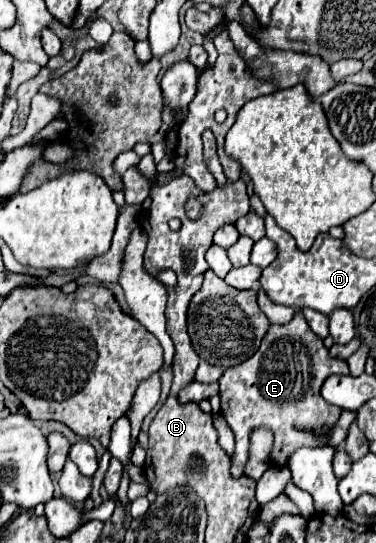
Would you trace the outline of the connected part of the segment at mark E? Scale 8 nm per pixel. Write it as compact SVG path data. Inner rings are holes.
M300 309L296 311L290 323L270 325L254 357L232 369L226 369L224 377L220 377L218 381L220 383L218 395L222 403L222 417L236 435L236 449L230 457L232 477L240 477L244 473L248 457L248 437L254 425L266 425L272 431L276 431L270 463L278 467L286 465L288 455L292 455L292 449L304 445L308 447L326 445L326 439L314 437L308 431L296 431L296 425L328 431L338 421L340 409L328 405L320 397L320 387L328 379L328 375L348 375L348 363L330 357L322 339L316 337L308 327L308 323L304 321Z

